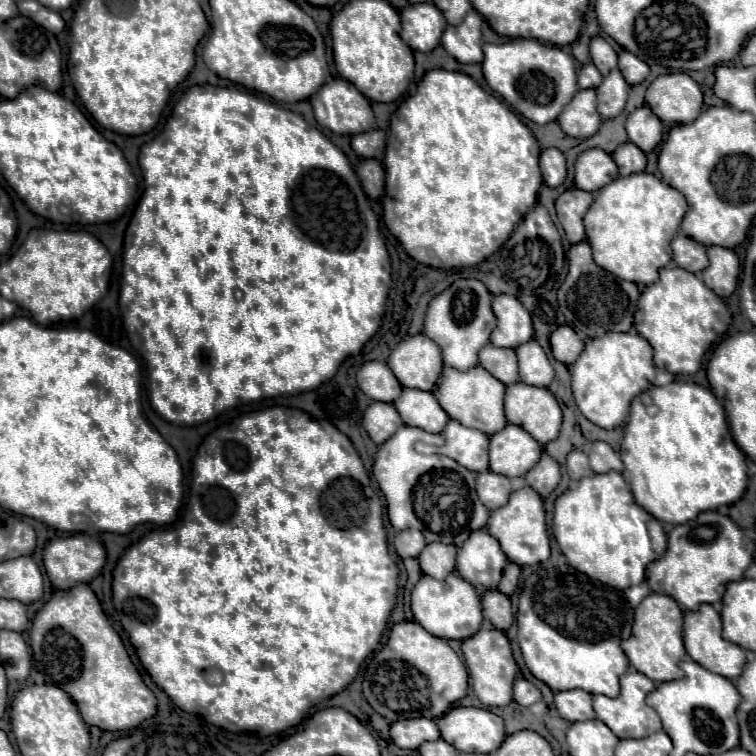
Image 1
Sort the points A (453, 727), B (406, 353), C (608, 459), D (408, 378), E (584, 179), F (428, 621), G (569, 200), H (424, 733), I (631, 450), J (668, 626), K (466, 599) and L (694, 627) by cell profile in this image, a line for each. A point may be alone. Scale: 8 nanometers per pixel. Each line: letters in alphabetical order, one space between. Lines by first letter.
A
B D
C
E
F K
G
H
I
J
L

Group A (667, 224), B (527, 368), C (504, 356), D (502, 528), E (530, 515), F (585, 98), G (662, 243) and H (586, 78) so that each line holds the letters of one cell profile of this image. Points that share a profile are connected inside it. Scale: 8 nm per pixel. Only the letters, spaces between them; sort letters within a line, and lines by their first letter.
A G
B
C
D E
F
H

